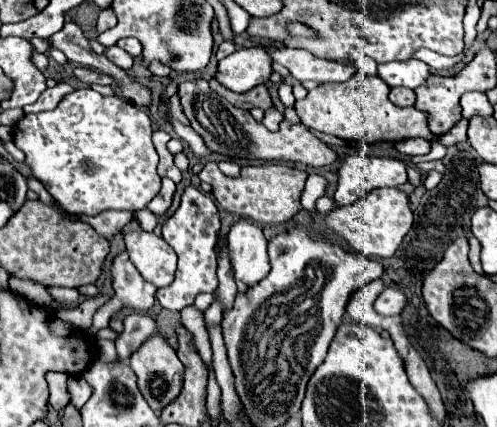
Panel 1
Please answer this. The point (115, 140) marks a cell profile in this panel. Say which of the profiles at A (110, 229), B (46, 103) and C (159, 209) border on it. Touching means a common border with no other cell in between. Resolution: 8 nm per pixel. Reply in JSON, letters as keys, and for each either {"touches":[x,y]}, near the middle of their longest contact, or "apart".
{"A":{"touches":[107,210]},"B":{"touches":[52,108]},"C":{"touches":[156,194]}}

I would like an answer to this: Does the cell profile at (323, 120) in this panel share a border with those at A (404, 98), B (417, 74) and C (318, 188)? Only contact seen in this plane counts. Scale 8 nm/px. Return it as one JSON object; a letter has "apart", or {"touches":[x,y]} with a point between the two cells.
{"A":{"touches":[395,103]},"B":{"touches":[382,78]},"C":"apart"}

